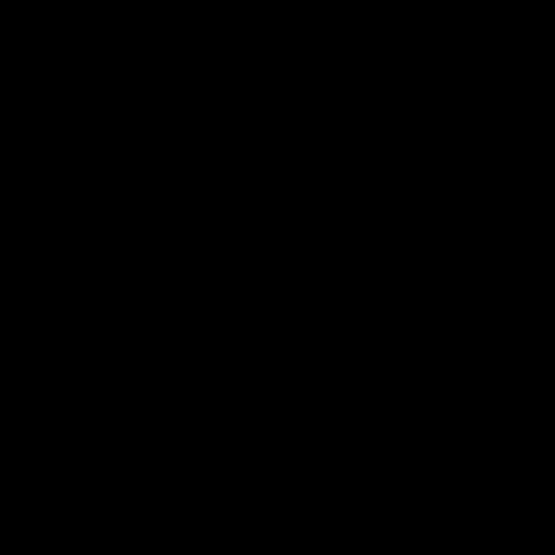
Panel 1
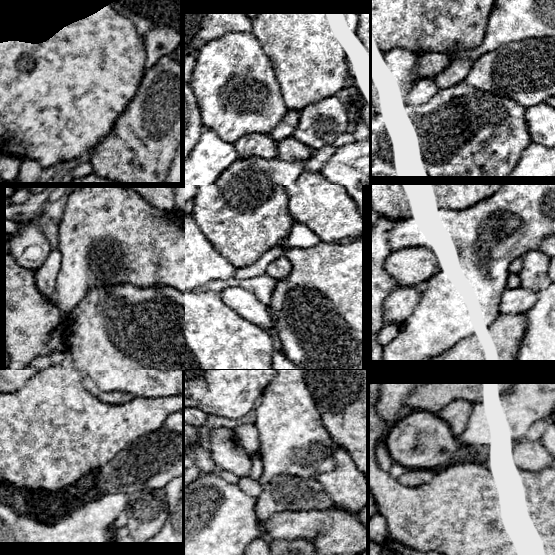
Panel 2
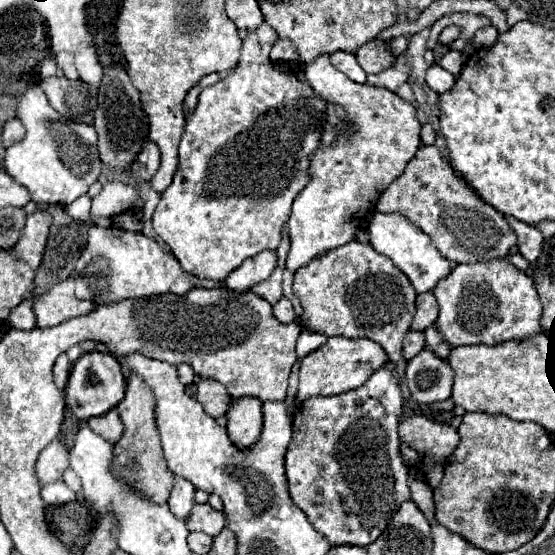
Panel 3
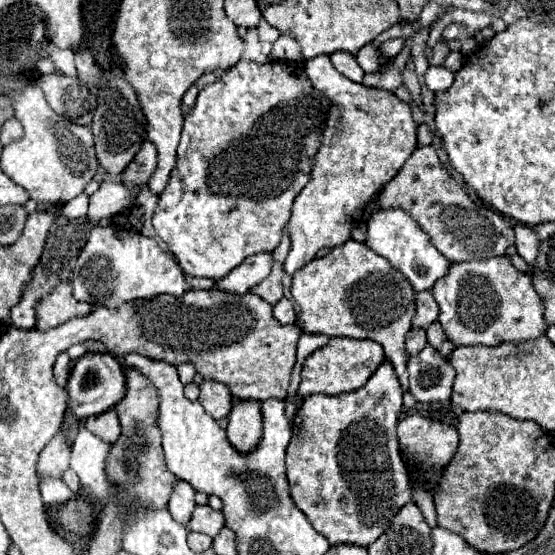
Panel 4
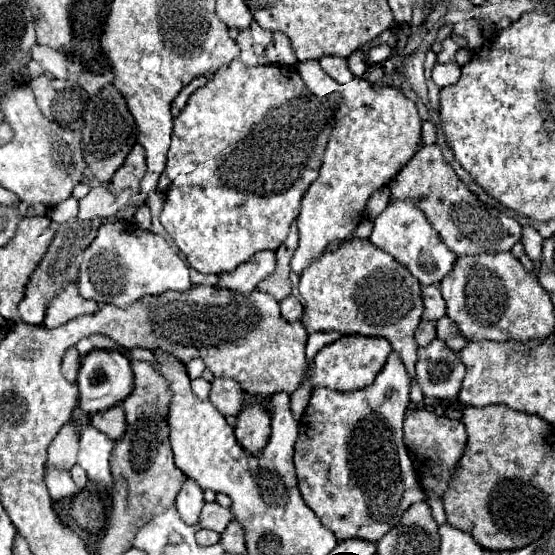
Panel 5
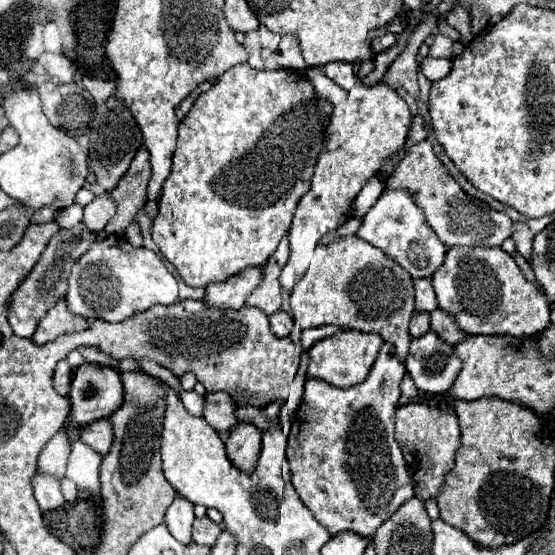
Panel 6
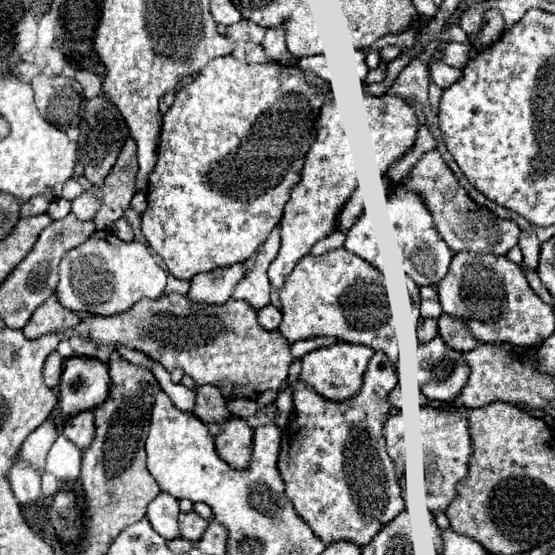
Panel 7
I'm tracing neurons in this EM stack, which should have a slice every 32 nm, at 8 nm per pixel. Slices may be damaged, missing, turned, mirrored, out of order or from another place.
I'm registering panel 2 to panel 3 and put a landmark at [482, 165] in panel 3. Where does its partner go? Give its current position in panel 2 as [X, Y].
[100, 111]

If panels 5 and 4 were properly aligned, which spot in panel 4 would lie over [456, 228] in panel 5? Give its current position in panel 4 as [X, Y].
[448, 232]

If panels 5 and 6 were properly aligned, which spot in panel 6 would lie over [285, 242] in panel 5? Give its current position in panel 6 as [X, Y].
[276, 256]

